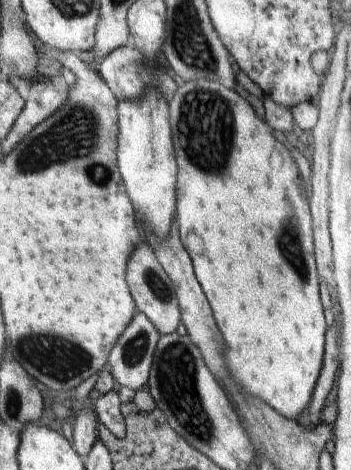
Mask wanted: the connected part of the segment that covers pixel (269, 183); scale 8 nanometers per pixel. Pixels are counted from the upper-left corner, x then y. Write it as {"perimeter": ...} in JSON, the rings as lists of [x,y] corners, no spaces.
{"perimeter":[[[196,79],[188,81],[176,87],[172,99],[168,101],[168,121],[170,121],[170,137],[172,137],[172,147],[174,147],[174,157],[178,165],[178,175],[176,175],[176,225],[180,231],[180,241],[186,247],[196,281],[200,283],[206,301],[210,305],[210,311],[214,315],[214,321],[218,325],[218,331],[224,337],[224,357],[228,365],[230,377],[236,379],[236,383],[242,387],[244,395],[254,395],[254,399],[262,399],[266,405],[270,405],[276,413],[280,413],[286,419],[296,419],[302,409],[310,403],[310,395],[314,389],[314,383],[318,379],[318,371],[322,367],[322,353],[324,353],[324,315],[322,315],[322,305],[318,299],[318,285],[320,277],[316,271],[316,259],[314,259],[314,235],[312,235],[312,215],[310,215],[310,205],[308,199],[300,195],[302,191],[302,179],[298,173],[298,167],[294,159],[290,157],[290,151],[272,137],[272,127],[262,121],[254,109],[250,107],[248,101],[238,97],[232,89],[226,89],[218,81],[206,81],[206,79]]]}

